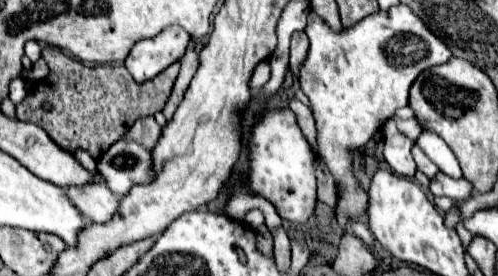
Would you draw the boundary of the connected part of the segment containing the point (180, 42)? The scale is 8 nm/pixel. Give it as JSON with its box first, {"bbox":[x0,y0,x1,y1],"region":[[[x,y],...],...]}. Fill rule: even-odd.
{"bbox":[125,26,189,82],"region":[[[167,26],[157,36],[139,40],[125,58],[125,68],[135,82],[151,80],[185,54],[189,40],[181,26]]]}

